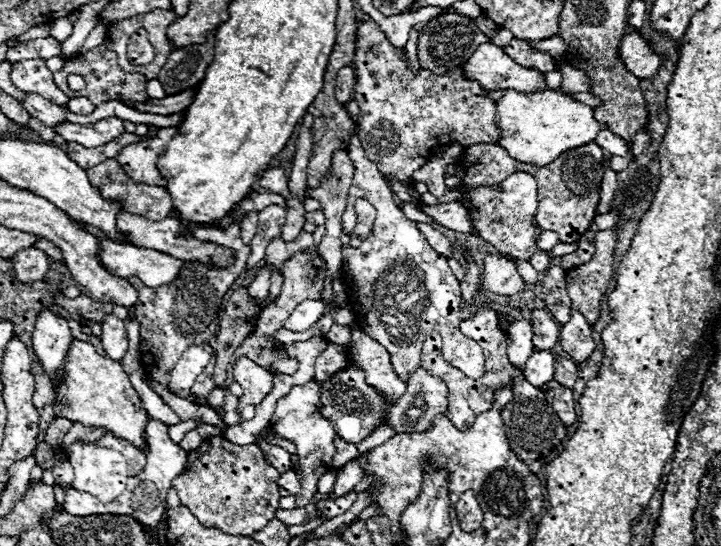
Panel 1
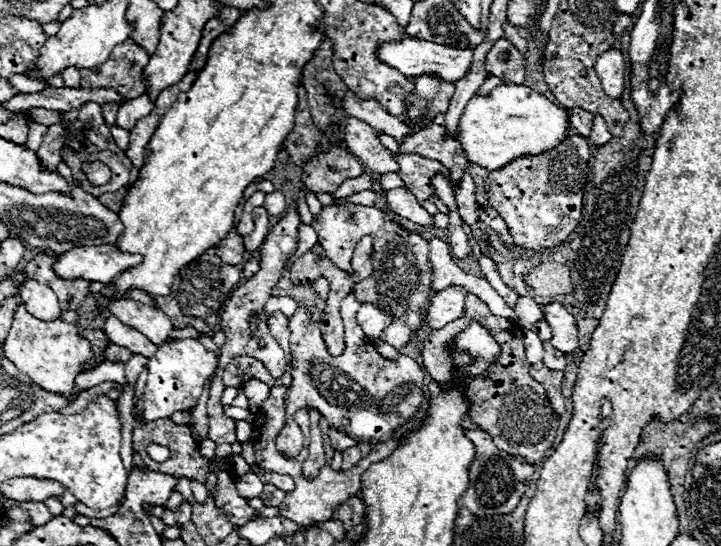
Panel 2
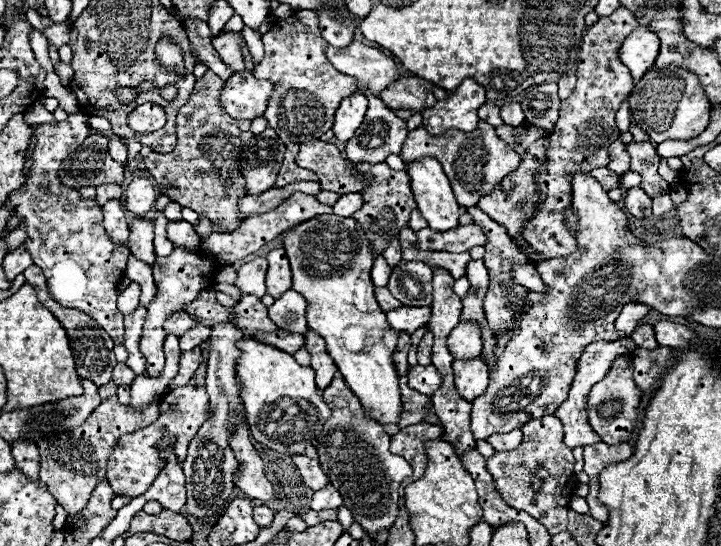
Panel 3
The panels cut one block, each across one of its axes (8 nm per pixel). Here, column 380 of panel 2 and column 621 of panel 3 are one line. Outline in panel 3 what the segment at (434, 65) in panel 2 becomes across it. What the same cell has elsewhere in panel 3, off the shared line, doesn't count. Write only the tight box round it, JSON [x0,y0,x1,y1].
[620,28,660,82]

